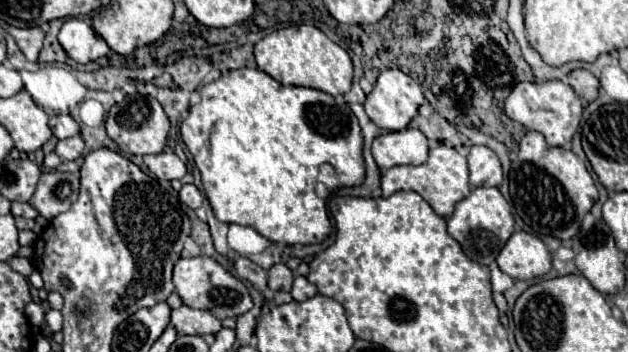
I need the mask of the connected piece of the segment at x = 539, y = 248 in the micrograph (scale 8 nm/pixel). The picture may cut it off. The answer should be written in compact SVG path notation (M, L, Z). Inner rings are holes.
M513 232L497 256L499 268L515 280L531 280L551 270L551 252L529 232Z

